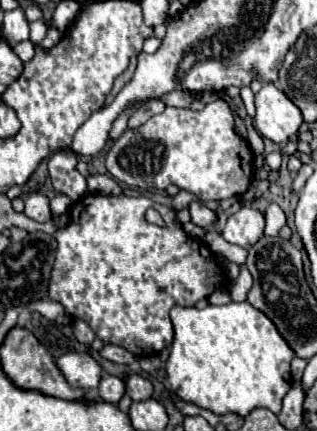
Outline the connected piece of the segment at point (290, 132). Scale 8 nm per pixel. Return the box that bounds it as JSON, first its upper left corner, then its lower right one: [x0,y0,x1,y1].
[254,82,300,144]

